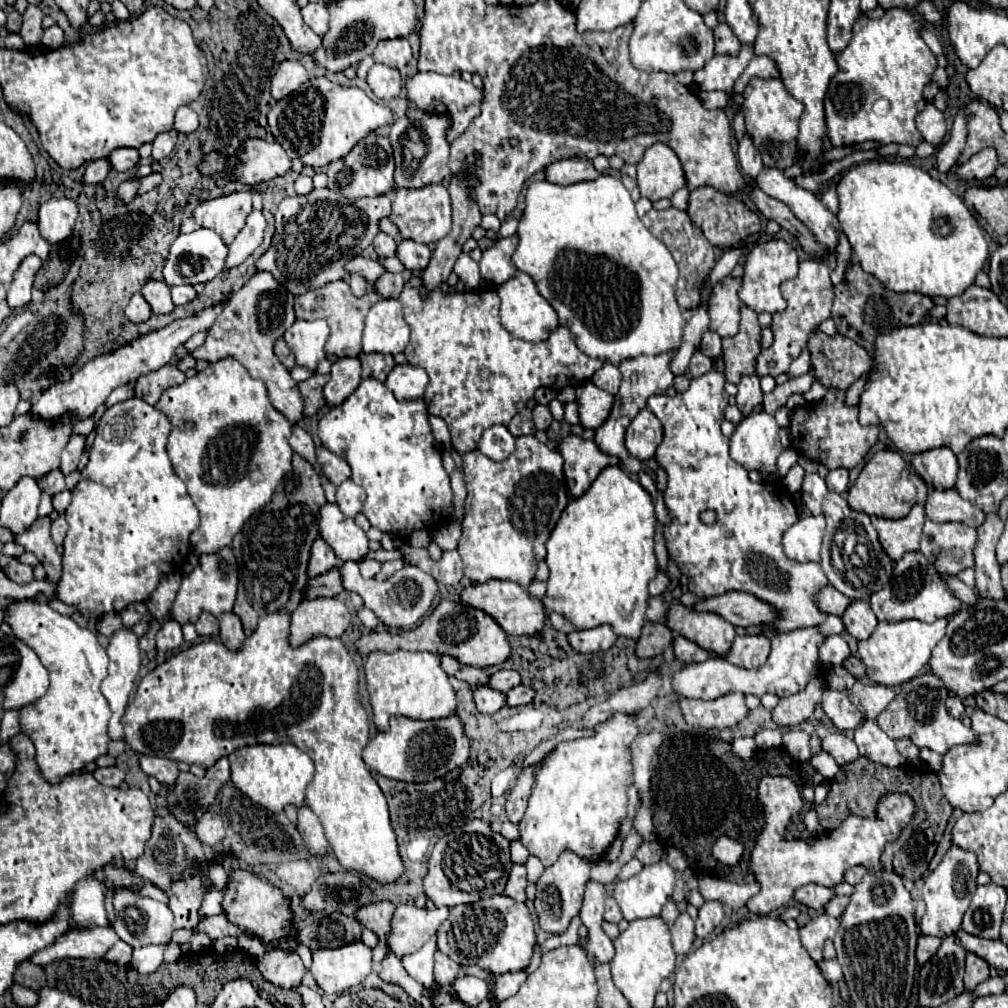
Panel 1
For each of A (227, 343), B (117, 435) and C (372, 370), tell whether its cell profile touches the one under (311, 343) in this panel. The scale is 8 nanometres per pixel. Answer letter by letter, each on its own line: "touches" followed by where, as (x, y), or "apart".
A: touches (288, 327)
B: apart
C: apart

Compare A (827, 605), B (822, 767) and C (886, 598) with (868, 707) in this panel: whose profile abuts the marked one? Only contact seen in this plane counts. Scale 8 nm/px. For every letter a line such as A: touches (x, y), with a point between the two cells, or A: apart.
A: apart
B: apart
C: apart

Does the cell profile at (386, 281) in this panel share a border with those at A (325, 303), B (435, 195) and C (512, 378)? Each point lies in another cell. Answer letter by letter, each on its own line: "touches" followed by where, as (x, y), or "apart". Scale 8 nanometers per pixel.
A: touches (376, 291)
B: apart
C: touches (404, 284)

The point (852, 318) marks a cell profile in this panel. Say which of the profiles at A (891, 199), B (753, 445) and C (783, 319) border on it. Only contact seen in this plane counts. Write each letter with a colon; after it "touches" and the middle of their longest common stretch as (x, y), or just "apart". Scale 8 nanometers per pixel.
A: touches (884, 284)
B: apart
C: touches (832, 302)

